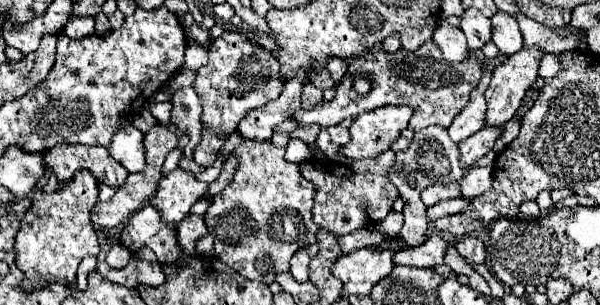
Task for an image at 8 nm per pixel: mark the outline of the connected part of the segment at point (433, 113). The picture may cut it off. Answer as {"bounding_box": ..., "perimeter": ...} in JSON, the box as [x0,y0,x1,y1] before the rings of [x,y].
{"bounding_box":[292,39,480,131],"perimeter":[[[428,39],[418,51],[396,51],[376,55],[364,53],[350,61],[344,79],[336,85],[336,95],[330,103],[320,103],[310,111],[296,109],[292,113],[292,121],[300,127],[328,123],[340,123],[344,117],[356,117],[364,111],[374,111],[384,105],[410,105],[414,115],[410,119],[410,129],[418,131],[432,123],[440,123],[442,127],[450,127],[454,117],[468,103],[470,93],[476,89],[480,81],[480,61],[476,57],[468,57],[464,63],[448,63],[444,61],[440,49],[432,39]]]}

